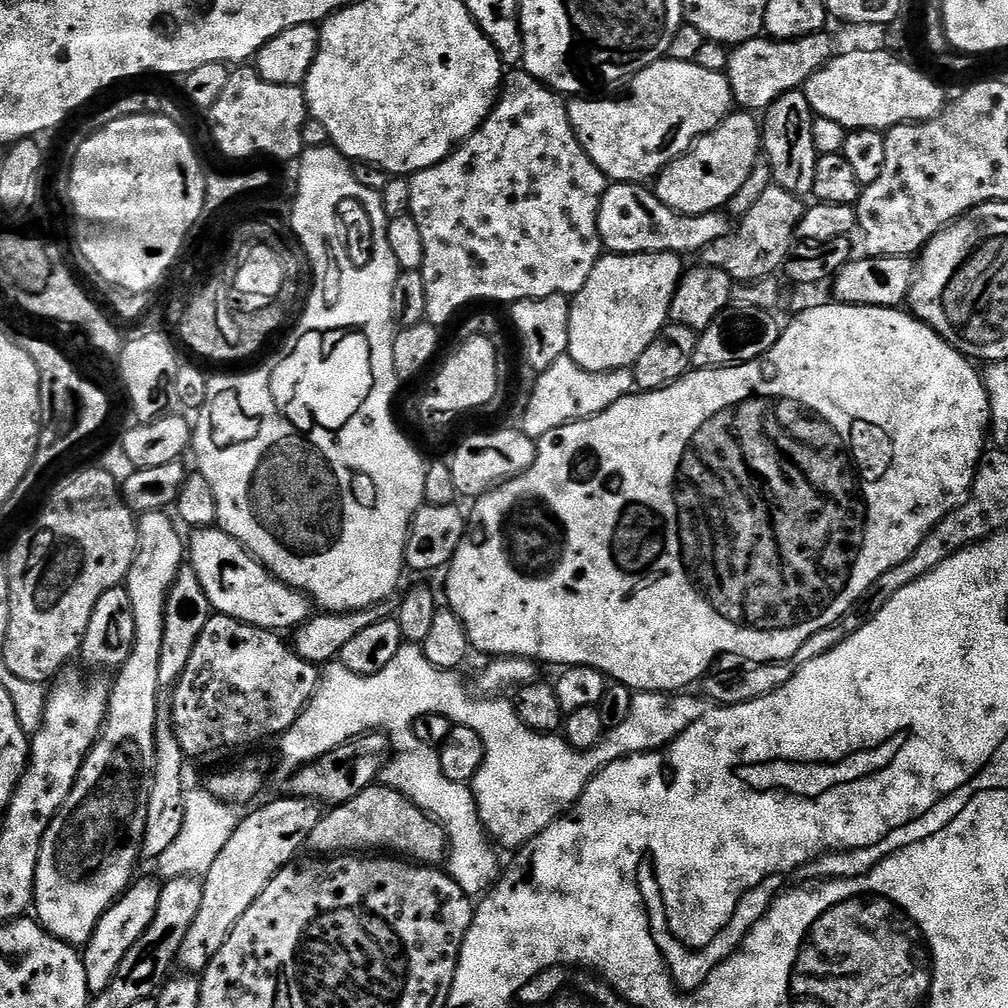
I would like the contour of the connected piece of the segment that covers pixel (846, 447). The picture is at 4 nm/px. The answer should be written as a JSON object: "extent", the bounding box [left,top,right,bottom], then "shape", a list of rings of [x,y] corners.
{"extent":[446,304,992,692],"shape":[[[816,304],[805,312],[800,312],[789,324],[783,325],[778,342],[766,350],[757,360],[751,360],[745,364],[733,364],[727,368],[697,368],[689,370],[680,380],[674,381],[670,386],[659,388],[653,392],[633,391],[630,396],[618,398],[614,406],[602,410],[598,415],[585,420],[576,420],[573,424],[558,426],[558,430],[550,430],[550,434],[541,436],[536,441],[536,457],[534,466],[530,466],[522,474],[514,478],[504,480],[494,488],[475,497],[472,508],[472,516],[467,517],[464,537],[462,542],[454,550],[454,558],[448,563],[446,575],[448,575],[448,600],[447,607],[466,626],[469,645],[480,652],[485,652],[488,658],[503,658],[506,656],[520,656],[524,660],[534,660],[541,665],[560,664],[559,666],[571,666],[581,664],[590,666],[603,672],[609,681],[617,684],[625,684],[638,692],[678,692],[687,689],[687,684],[703,681],[709,668],[717,663],[718,658],[729,656],[741,656],[758,662],[770,662],[771,660],[785,660],[790,658],[810,638],[810,634],[818,634],[826,626],[830,626],[838,618],[845,616],[851,608],[856,606],[858,598],[886,574],[886,570],[894,570],[898,562],[906,562],[918,550],[918,542],[930,534],[930,530],[946,514],[960,507],[969,499],[972,485],[976,483],[976,467],[986,451],[986,437],[990,432],[992,411],[990,410],[990,398],[984,385],[983,375],[978,371],[977,365],[954,346],[950,346],[938,335],[932,327],[917,320],[915,316],[900,308],[875,308],[874,306],[850,306],[849,304]]]}

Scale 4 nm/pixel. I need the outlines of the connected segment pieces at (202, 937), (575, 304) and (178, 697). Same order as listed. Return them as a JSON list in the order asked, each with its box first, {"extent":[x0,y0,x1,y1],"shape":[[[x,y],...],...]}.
[{"extent":[176,795,322,974],"shape":[[[285,795],[284,800],[272,800],[256,808],[236,825],[234,834],[222,846],[222,854],[214,858],[214,866],[204,873],[202,883],[202,906],[198,915],[186,930],[186,938],[176,954],[177,965],[188,974],[202,974],[210,966],[210,958],[222,950],[222,942],[230,938],[230,930],[238,926],[238,918],[250,910],[254,898],[270,886],[270,882],[288,864],[301,855],[307,845],[310,830],[318,826],[322,808],[315,800],[299,800],[297,796]]]},{"extent":[568,252,686,372],"shape":[[[675,252],[601,255],[586,286],[570,300],[568,355],[572,361],[591,372],[632,368],[642,350],[669,323],[670,302],[686,271],[684,263]]]},{"extent":[172,614,322,757],"shape":[[[214,614],[209,618],[206,622],[206,630],[202,630],[202,634],[198,634],[198,642],[194,646],[194,654],[190,654],[190,660],[186,662],[186,670],[182,670],[178,682],[172,690],[172,729],[185,757],[212,756],[215,752],[226,751],[227,748],[248,748],[251,744],[260,744],[263,740],[270,739],[271,736],[279,738],[287,732],[290,726],[294,726],[294,722],[300,717],[302,710],[316,693],[322,672],[317,665],[303,660],[291,643],[285,637],[283,640],[280,636],[283,635],[267,628],[255,628],[252,624],[243,624],[241,620],[235,620],[229,616]]]}]

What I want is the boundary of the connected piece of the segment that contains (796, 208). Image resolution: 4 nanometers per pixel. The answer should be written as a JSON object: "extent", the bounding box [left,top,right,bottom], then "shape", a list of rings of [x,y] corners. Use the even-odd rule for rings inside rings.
{"extent":[698,186,805,285],"shape":[[[775,186],[767,188],[758,198],[758,202],[754,202],[754,206],[750,206],[747,214],[739,217],[737,224],[740,225],[737,228],[735,225],[734,230],[729,231],[727,236],[710,242],[710,246],[706,246],[698,253],[699,259],[714,270],[726,270],[726,274],[730,274],[732,281],[739,282],[741,285],[753,284],[757,280],[775,277],[784,267],[784,260],[794,243],[796,227],[800,225],[804,217],[805,207],[805,201],[801,197],[790,194],[790,190],[782,190]]]}

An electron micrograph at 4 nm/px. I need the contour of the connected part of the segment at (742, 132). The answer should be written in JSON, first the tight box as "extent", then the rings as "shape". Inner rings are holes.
{"extent":[654,110,762,216],"shape":[[[733,110],[714,130],[699,136],[683,156],[662,169],[654,180],[656,197],[682,216],[719,212],[750,178],[750,170],[761,156],[762,128],[757,117],[747,110]]]}

